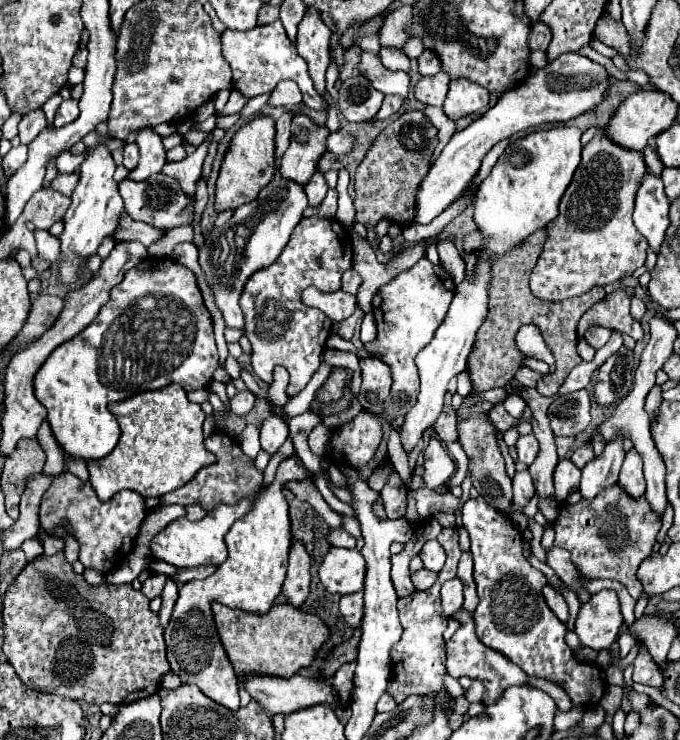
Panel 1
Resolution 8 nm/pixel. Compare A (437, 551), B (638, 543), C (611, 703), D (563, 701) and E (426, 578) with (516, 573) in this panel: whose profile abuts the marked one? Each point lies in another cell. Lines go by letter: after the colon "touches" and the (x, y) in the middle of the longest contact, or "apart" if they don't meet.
A: apart
B: apart
C: touches (603, 694)
D: touches (554, 683)
E: apart

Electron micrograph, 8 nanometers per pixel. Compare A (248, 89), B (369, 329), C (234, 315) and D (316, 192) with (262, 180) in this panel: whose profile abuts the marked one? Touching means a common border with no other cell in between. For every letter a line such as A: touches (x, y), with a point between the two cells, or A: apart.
A: apart
B: apart
C: touches (258, 192)
D: apart

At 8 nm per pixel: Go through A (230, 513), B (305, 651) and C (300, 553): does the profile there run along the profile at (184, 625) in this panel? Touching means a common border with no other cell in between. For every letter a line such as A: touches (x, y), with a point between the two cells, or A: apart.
A: touches (231, 526)
B: touches (236, 608)
C: touches (286, 565)

